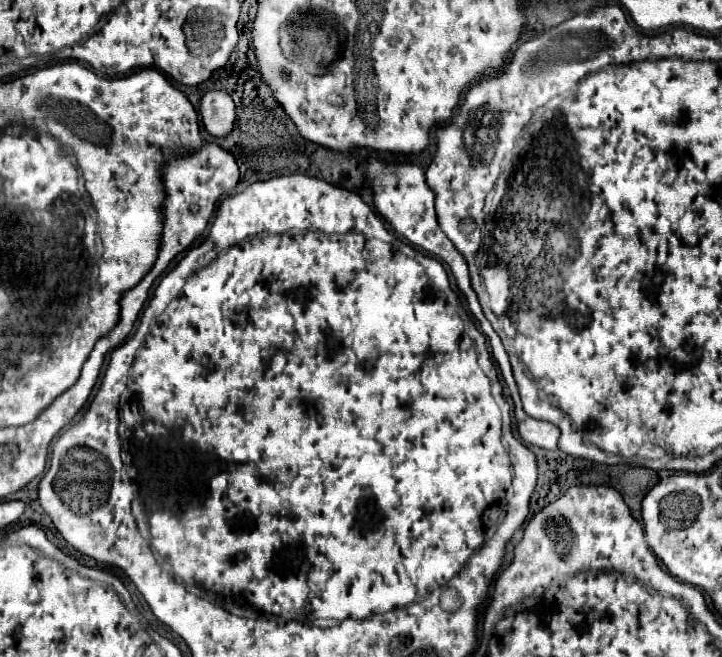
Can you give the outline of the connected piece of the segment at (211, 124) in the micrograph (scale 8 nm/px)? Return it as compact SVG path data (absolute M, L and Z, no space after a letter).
M208 91L202 97L202 123L206 131L214 137L226 137L232 133L236 123L236 105L232 97L224 91Z

